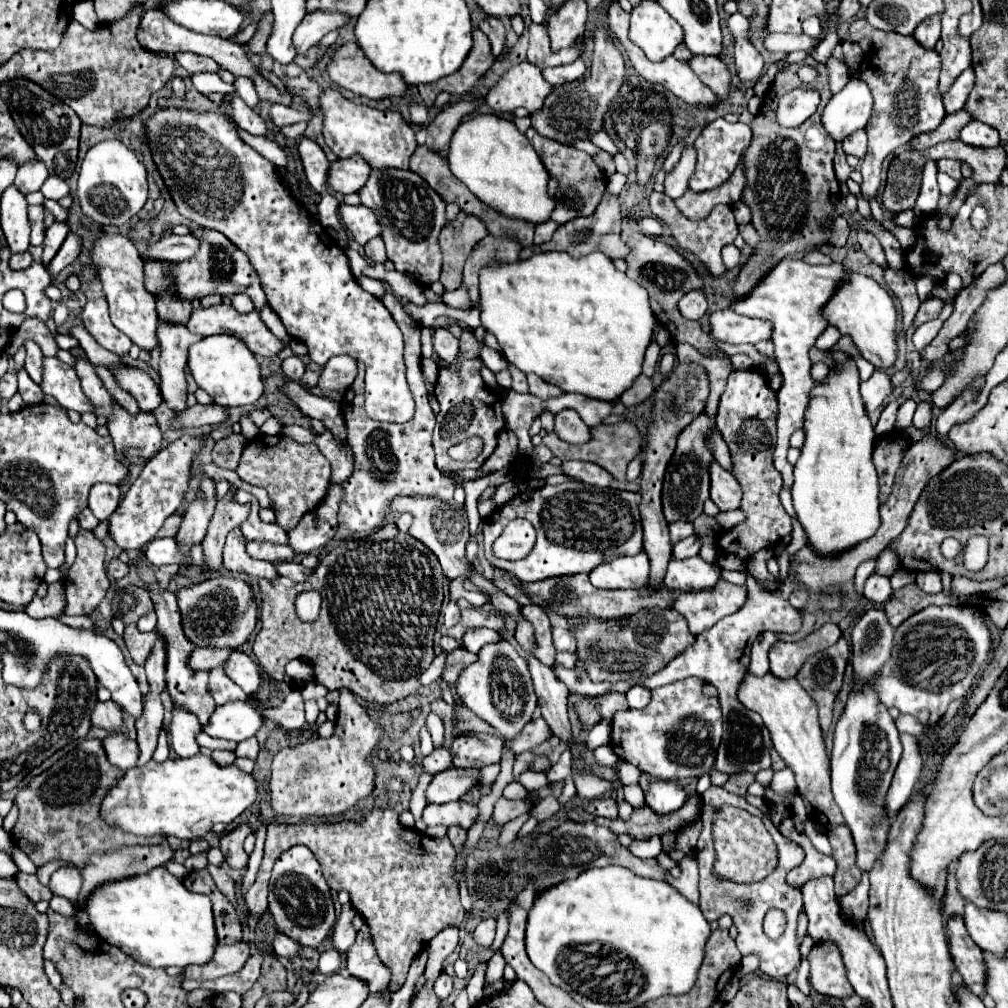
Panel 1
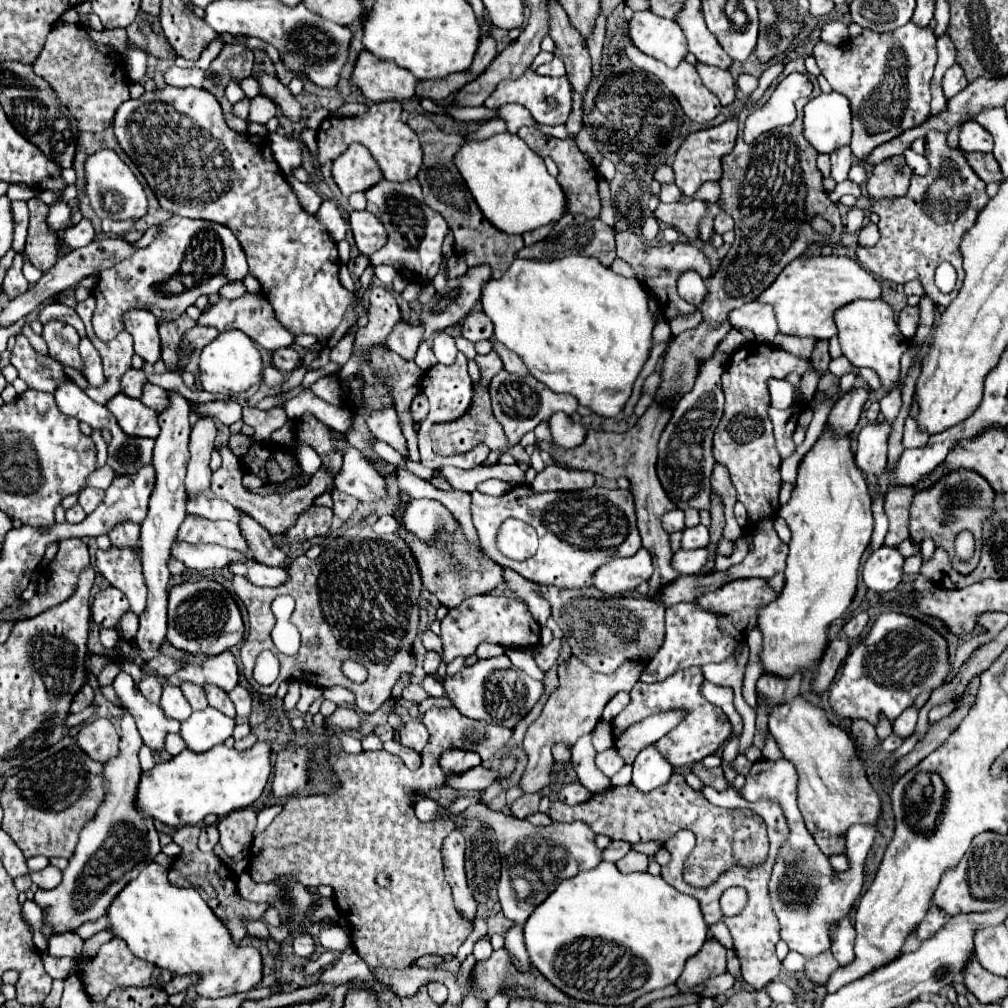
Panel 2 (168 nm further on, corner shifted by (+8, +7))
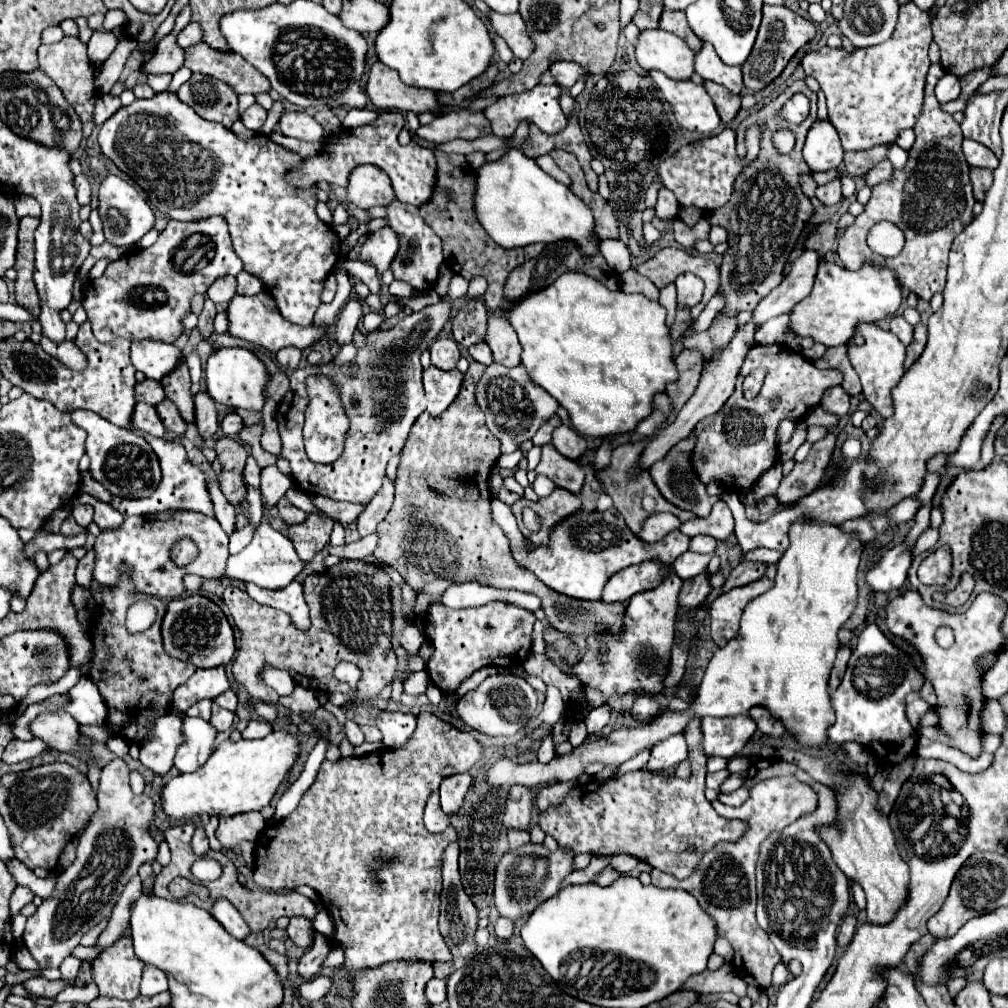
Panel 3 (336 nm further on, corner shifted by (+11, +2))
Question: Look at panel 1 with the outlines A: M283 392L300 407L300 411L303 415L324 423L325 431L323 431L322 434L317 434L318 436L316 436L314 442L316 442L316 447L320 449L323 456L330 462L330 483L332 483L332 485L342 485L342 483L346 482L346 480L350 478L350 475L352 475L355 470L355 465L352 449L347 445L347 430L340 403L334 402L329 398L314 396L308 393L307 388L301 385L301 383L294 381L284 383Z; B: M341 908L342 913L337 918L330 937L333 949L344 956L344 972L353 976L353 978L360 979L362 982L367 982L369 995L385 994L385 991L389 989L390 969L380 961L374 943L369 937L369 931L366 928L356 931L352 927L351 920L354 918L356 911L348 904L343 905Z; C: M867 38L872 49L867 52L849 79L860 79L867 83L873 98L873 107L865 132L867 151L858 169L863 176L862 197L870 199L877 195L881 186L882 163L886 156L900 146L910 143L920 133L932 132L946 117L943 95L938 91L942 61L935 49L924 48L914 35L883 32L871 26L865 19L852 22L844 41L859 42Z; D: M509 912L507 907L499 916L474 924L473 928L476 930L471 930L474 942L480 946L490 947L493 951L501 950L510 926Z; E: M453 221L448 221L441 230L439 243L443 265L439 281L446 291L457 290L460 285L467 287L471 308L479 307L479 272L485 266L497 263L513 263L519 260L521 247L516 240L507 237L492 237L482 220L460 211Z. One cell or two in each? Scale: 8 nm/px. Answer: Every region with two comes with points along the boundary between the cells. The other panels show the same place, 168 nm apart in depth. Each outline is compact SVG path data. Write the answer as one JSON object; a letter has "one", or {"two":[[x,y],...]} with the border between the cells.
{"A":{"two":[[325,431],[328,430],[337,442],[346,445]]},"B":{"two":[[357,931],[352,944],[344,956]]},"C":"one","D":{"two":[[495,917],[496,927],[491,946]]},"E":{"two":[[487,235],[471,250],[463,263],[463,284]]}}

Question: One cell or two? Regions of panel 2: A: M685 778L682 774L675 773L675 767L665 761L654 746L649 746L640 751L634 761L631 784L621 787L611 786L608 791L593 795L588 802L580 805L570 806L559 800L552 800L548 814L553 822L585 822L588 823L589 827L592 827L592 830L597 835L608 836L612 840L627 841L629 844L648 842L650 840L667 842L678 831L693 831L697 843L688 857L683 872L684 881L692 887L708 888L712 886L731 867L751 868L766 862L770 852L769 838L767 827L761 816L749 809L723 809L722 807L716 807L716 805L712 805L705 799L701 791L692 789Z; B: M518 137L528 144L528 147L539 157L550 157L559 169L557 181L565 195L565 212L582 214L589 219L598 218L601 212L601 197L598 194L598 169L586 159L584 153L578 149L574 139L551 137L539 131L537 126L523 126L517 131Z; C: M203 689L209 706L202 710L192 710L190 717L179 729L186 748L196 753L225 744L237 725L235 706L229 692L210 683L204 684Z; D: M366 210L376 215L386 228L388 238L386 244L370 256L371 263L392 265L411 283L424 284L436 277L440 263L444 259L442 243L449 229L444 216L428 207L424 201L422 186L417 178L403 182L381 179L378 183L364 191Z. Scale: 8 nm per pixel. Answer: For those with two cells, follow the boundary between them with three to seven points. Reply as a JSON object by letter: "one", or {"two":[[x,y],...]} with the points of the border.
{"A":{"two":[[675,773],[668,782],[653,790],[642,791],[630,784]]},"B":"one","C":{"two":[[209,706],[211,705],[226,715],[234,717]]},"D":"one"}

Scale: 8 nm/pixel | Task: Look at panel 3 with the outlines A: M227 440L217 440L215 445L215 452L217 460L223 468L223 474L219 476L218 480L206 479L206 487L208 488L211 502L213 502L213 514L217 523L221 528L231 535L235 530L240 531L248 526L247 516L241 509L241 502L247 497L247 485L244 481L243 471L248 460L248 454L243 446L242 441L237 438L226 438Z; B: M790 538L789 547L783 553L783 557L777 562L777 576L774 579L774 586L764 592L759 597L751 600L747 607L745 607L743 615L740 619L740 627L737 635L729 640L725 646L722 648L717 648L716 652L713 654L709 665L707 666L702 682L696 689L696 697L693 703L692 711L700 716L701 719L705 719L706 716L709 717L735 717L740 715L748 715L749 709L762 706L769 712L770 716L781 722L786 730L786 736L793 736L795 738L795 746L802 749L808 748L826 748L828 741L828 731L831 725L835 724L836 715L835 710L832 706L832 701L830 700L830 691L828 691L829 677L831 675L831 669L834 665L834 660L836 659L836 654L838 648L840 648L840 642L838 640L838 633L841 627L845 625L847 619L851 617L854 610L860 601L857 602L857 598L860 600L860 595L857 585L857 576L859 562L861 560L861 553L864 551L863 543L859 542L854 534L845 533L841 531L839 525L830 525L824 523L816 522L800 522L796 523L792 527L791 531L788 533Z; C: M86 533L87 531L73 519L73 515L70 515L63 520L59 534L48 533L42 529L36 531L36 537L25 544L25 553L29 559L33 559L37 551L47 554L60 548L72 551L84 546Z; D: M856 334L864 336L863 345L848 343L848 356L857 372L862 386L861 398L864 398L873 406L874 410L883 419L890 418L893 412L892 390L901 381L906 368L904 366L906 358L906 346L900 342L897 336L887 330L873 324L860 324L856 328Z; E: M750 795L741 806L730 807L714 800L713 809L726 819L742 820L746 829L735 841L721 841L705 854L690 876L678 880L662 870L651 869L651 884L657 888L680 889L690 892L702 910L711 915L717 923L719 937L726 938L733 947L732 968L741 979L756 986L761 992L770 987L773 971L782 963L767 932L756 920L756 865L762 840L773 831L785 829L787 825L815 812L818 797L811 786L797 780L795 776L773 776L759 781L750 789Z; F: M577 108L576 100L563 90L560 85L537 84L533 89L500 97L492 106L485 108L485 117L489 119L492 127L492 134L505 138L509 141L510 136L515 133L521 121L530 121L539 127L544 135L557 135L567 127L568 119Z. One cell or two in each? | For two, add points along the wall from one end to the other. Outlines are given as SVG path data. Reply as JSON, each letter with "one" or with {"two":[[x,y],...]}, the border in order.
{"A":{"two":[[218,480],[217,483],[222,494],[234,508],[234,530]]},"B":"one","C":{"two":[[84,529],[81,533],[72,536],[65,536],[60,533]]},"D":"one","E":"one","F":{"two":[[563,90],[559,95],[558,104],[560,110],[568,118]]}}

